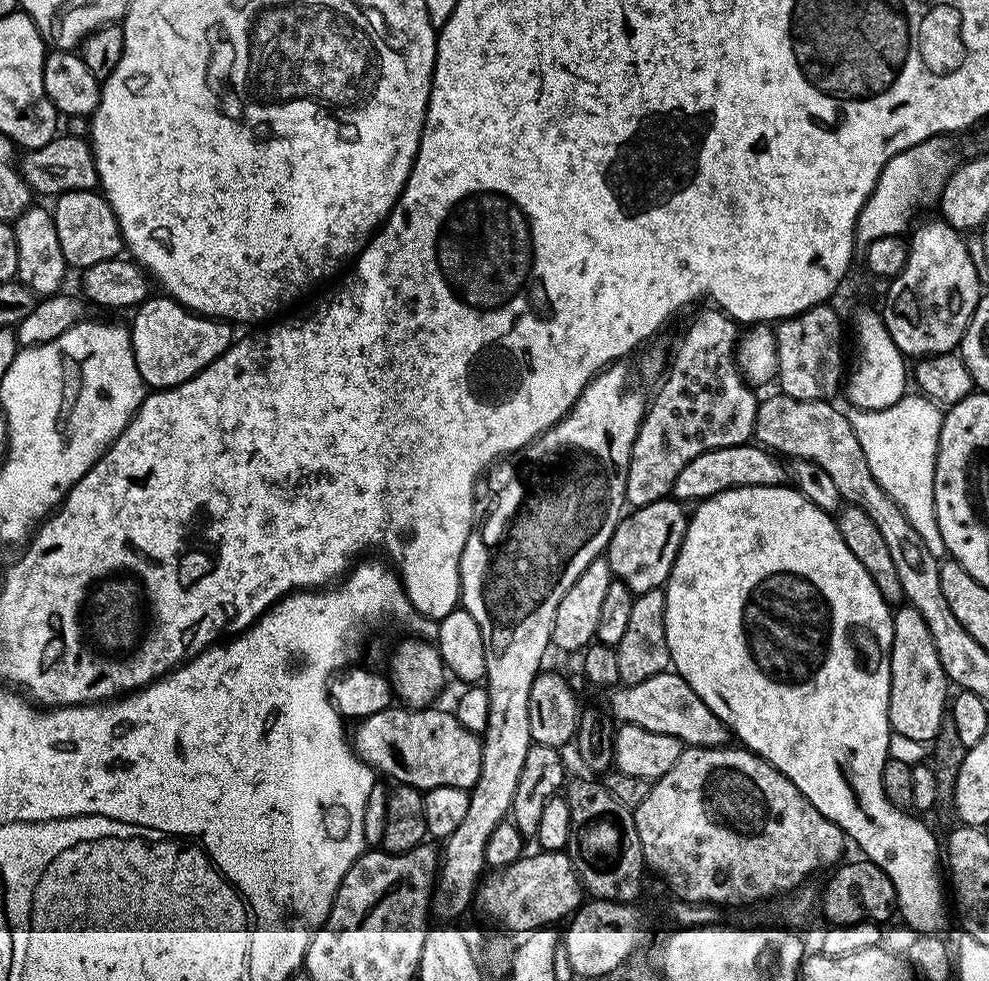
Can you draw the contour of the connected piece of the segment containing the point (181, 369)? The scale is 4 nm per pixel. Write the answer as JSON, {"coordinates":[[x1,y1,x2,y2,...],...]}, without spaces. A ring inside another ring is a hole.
{"coordinates":[[167,294,149,295,135,309,130,323,134,362,149,389,173,388,194,378,214,362,234,342,233,325,223,320,201,316,183,308]]}

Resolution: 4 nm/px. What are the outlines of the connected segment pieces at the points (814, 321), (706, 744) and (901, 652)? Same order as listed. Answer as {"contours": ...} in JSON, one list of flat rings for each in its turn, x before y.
{"contours":[[[831,303,819,304,810,310,806,310,802,314,791,316,789,320,781,320,775,325,774,331,777,342,777,372,775,379,778,381,778,383,780,382,779,391,783,393,783,395,794,398,795,400,805,400,806,402,814,402,815,400,831,401,833,399,832,395,834,395,839,388,841,391,842,381,846,376,846,360,844,364,844,328,842,325,840,325,839,314,836,313,832,307,833,305]],[[674,670,654,674,654,678,646,678,646,682,613,687,607,696,607,711,620,724,642,726,642,730,654,730,654,734,670,734,670,738,678,738,681,745,694,748,722,748,729,743,730,733,722,718,718,718]],[[910,606,895,609,892,621,892,661,890,662,890,700,888,701,888,723,892,732,906,734,914,742,927,745,932,742,942,726,943,716,950,704,950,681,938,662,938,650,930,630]]]}

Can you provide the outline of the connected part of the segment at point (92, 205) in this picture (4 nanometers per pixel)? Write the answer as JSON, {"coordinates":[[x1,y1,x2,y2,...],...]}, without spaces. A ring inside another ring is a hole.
{"coordinates":[[70,190,55,197,53,204,56,205,51,205,50,211,58,230,58,242,62,246,64,261,68,263,69,269,83,270,98,262,106,262,106,258,114,258,125,251,118,218,108,204,108,199,99,191]]}

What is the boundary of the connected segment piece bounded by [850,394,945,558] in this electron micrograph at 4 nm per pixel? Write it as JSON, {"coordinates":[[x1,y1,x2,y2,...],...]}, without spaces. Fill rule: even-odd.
{"coordinates":[[905,394,901,400,894,402,894,406,886,406,882,410,856,410,850,419,854,426,854,434,858,434,858,443,862,445,862,454,866,454,866,466,870,466,870,474,882,486,889,498,910,518,910,526,918,530,930,554,940,558,945,555,942,542,942,530,938,530,938,518,934,506,934,470,936,469,936,455,938,454,938,438,942,430,944,412,941,405,928,399,923,394]]}

